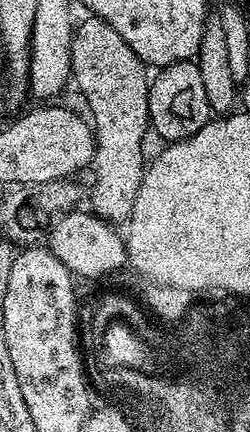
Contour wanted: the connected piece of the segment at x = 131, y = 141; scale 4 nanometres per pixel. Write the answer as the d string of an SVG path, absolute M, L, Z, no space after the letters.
M87 18L71 37L71 74L89 111L95 115L95 185L91 188L90 211L96 217L119 226L137 202L137 190L145 171L143 143L149 136L149 72L139 55L103 20Z

